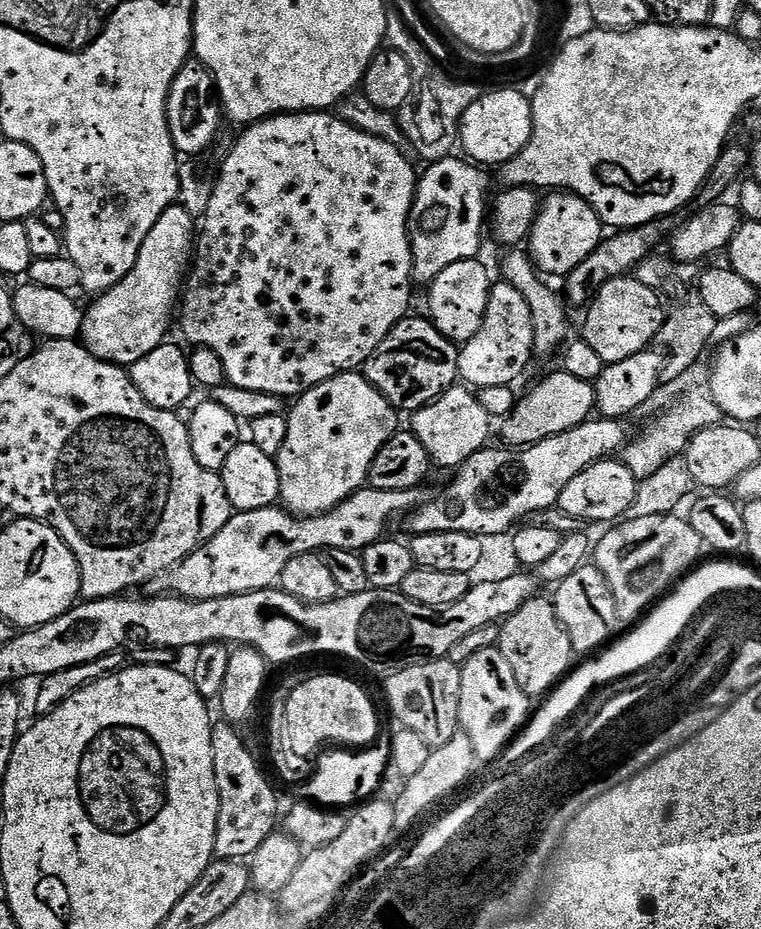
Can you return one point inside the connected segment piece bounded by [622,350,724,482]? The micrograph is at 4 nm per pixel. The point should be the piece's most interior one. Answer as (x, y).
(686, 405)

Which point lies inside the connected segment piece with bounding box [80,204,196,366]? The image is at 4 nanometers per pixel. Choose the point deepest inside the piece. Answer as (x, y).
(129, 321)

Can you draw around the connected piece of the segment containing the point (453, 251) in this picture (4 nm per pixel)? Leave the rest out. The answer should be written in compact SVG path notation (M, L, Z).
M449 158L447 160L433 160L427 165L428 168L425 172L419 173L416 181L416 197L412 203L412 209L408 215L408 241L412 247L412 279L417 285L424 284L423 286L431 285L434 278L438 278L438 274L442 274L442 270L446 270L446 266L454 266L454 262L462 262L463 260L475 260L481 255L480 253L480 231L485 231L486 228L486 213L490 208L490 196L488 200L488 187L491 186L492 180L487 176L487 171L480 170L477 176L468 176L469 161L464 158Z

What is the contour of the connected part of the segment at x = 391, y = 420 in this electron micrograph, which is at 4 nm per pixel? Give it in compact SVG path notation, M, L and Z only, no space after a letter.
M359 371L338 374L318 386L314 386L293 404L296 405L293 406L292 412L289 411L287 413L288 429L286 430L286 442L282 446L282 450L274 458L278 466L278 478L280 479L280 500L283 507L295 517L322 516L334 506L341 504L347 496L353 496L359 488L363 488L368 484L368 471L374 462L374 458L378 458L378 450L382 450L382 446L386 446L386 442L390 442L392 435L398 431L398 424L396 424L398 413L395 408L390 406L390 402L386 402L384 395Z

